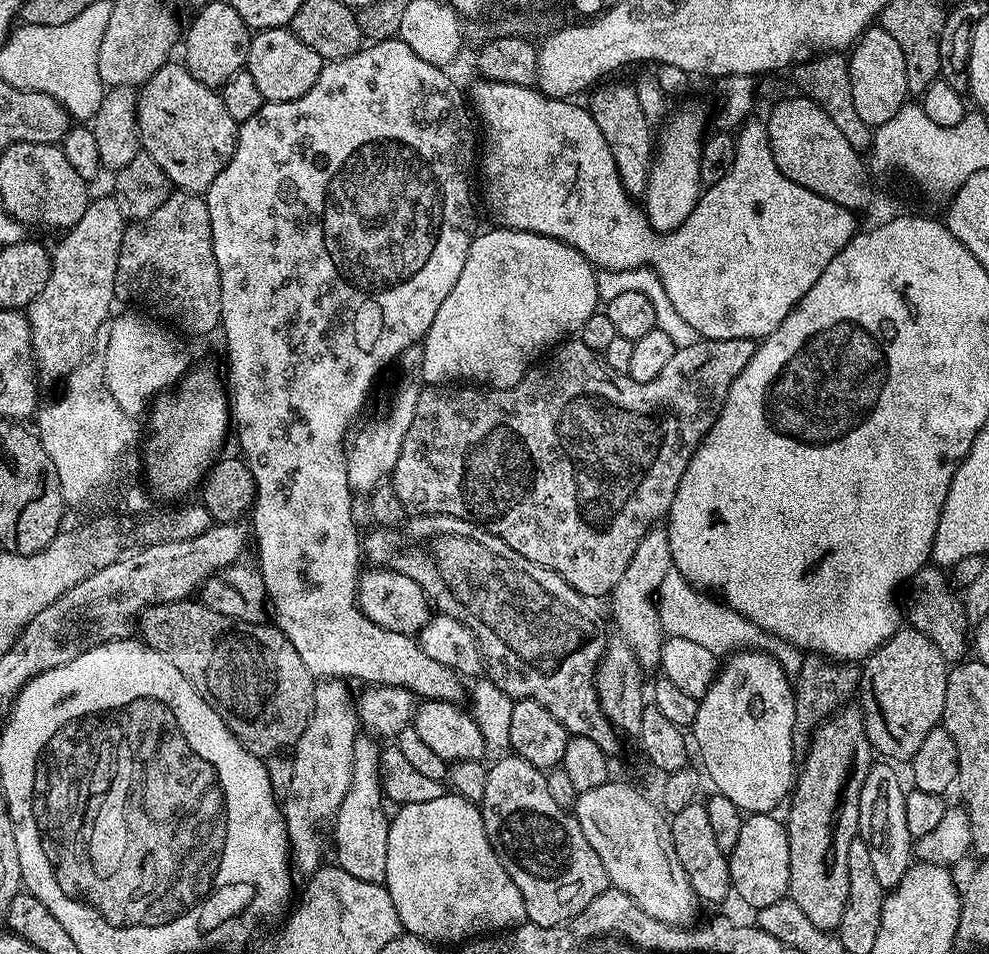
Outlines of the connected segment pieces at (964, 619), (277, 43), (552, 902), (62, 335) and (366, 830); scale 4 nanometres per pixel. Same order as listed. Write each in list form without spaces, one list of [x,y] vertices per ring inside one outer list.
[[[929,562],[916,571],[906,585],[908,591],[906,620],[911,627],[926,634],[926,638],[930,638],[930,642],[934,642],[938,650],[942,650],[944,660],[960,662],[970,652],[970,621],[964,609],[963,599],[949,587],[949,584],[950,580],[945,569],[935,563]]]
[[[291,27],[262,28],[253,35],[250,42],[247,71],[254,77],[259,92],[266,102],[290,102],[294,98],[302,98],[314,82],[318,82],[318,74],[324,68],[324,61],[302,38],[292,33]]]
[[[504,754],[500,761],[494,763],[488,769],[488,777],[486,778],[486,794],[482,794],[482,798],[478,802],[480,813],[482,814],[482,822],[486,826],[486,838],[490,838],[490,846],[494,846],[494,854],[498,854],[498,862],[502,862],[502,866],[506,870],[506,874],[510,874],[510,878],[514,882],[514,886],[518,886],[518,894],[522,894],[522,902],[526,902],[526,914],[528,920],[533,924],[542,926],[543,928],[555,928],[568,923],[582,910],[586,910],[586,906],[590,906],[590,902],[594,902],[594,898],[598,898],[598,894],[602,894],[610,886],[606,870],[602,866],[602,861],[598,858],[598,854],[594,852],[592,846],[587,842],[581,826],[569,809],[558,806],[558,802],[554,802],[554,797],[550,795],[550,786],[548,785],[547,775],[541,769],[530,766],[530,762],[526,762],[521,756],[515,754]]]
[[[111,195],[101,200],[93,199],[81,220],[63,233],[64,241],[52,252],[52,269],[50,278],[26,309],[28,325],[32,328],[32,355],[36,358],[38,376],[41,381],[67,381],[71,372],[78,370],[85,360],[93,355],[96,347],[98,330],[109,323],[112,304],[116,300],[114,286],[116,271],[120,265],[120,248],[124,244],[126,221],[120,213],[119,206]]]
[[[367,734],[357,735],[354,742],[354,766],[350,778],[350,790],[342,798],[342,806],[334,821],[336,828],[335,863],[346,874],[362,878],[362,882],[383,884],[386,878],[386,842],[390,821],[382,814],[384,791],[380,788],[380,753],[381,745]]]

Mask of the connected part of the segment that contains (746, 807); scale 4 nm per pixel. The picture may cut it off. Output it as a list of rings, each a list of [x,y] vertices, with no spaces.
[[[762,650],[733,652],[723,661],[716,681],[699,702],[694,748],[700,751],[703,771],[706,776],[708,771],[716,787],[713,789],[730,798],[741,813],[775,813],[775,808],[789,799],[798,768],[792,742],[796,693],[788,673]]]

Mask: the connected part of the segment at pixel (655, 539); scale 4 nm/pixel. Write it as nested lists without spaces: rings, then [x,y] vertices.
[[[654,526],[643,536],[638,548],[634,550],[634,558],[630,558],[630,566],[626,566],[622,579],[610,594],[612,620],[624,639],[621,640],[623,647],[630,649],[644,670],[656,670],[660,666],[666,633],[654,597],[660,591],[662,578],[666,578],[670,571],[673,571],[673,567],[668,531],[665,527]]]

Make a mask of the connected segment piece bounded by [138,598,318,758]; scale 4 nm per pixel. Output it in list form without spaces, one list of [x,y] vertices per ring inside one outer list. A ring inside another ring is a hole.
[[[189,598],[187,600],[179,600],[178,602],[152,604],[145,612],[141,612],[138,621],[138,636],[149,648],[154,649],[158,654],[162,654],[162,658],[166,658],[166,662],[171,662],[174,665],[174,670],[180,671],[182,678],[186,678],[186,682],[190,682],[190,686],[194,686],[194,690],[198,690],[198,694],[202,699],[220,715],[222,722],[226,722],[226,726],[234,734],[234,738],[238,738],[238,742],[242,742],[242,746],[250,754],[261,758],[274,756],[291,749],[302,738],[302,734],[306,730],[314,710],[314,694],[316,693],[318,680],[307,669],[306,664],[302,662],[302,657],[295,650],[294,646],[271,623],[251,624],[250,622],[235,620],[226,614],[218,614],[214,610],[210,610],[205,604],[201,604],[199,599]]]

